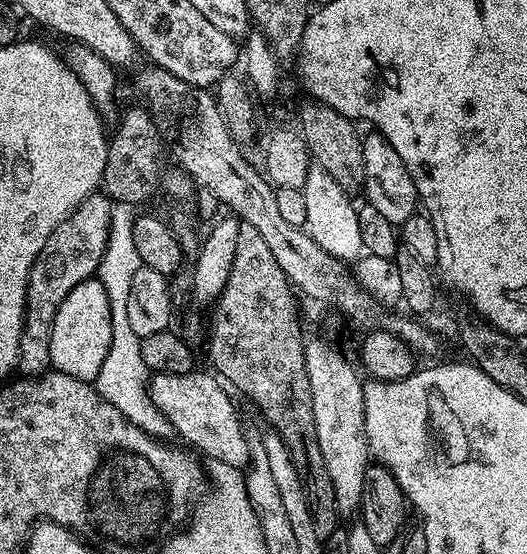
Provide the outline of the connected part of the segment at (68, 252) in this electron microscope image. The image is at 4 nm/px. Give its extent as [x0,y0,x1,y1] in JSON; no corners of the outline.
[16,191,112,378]

